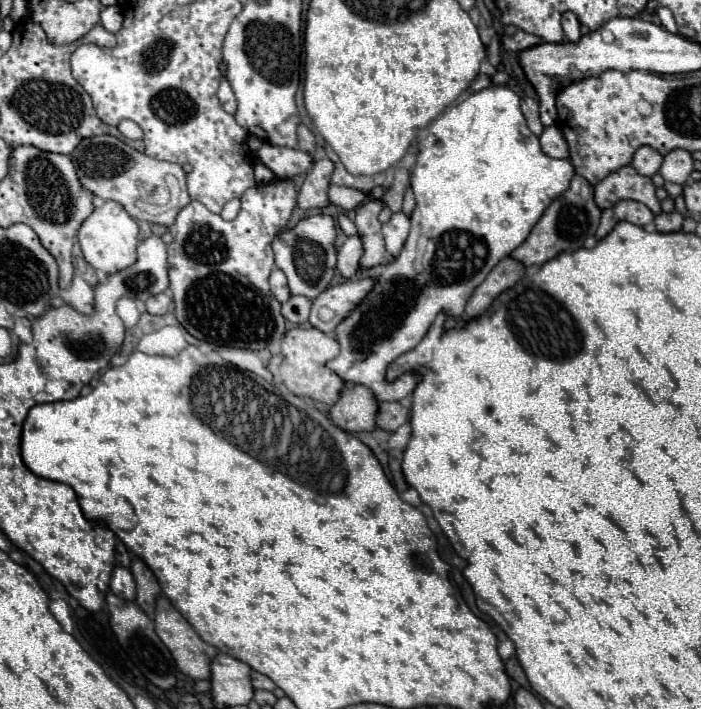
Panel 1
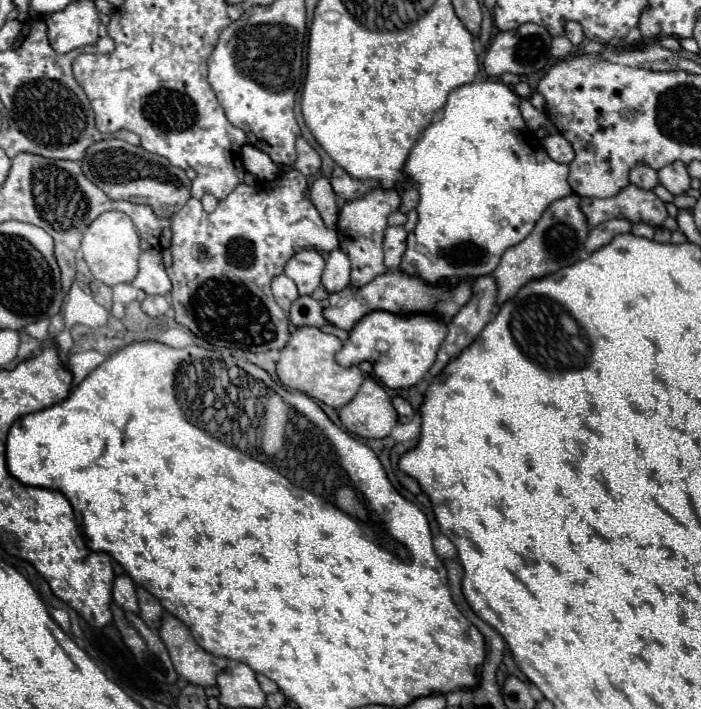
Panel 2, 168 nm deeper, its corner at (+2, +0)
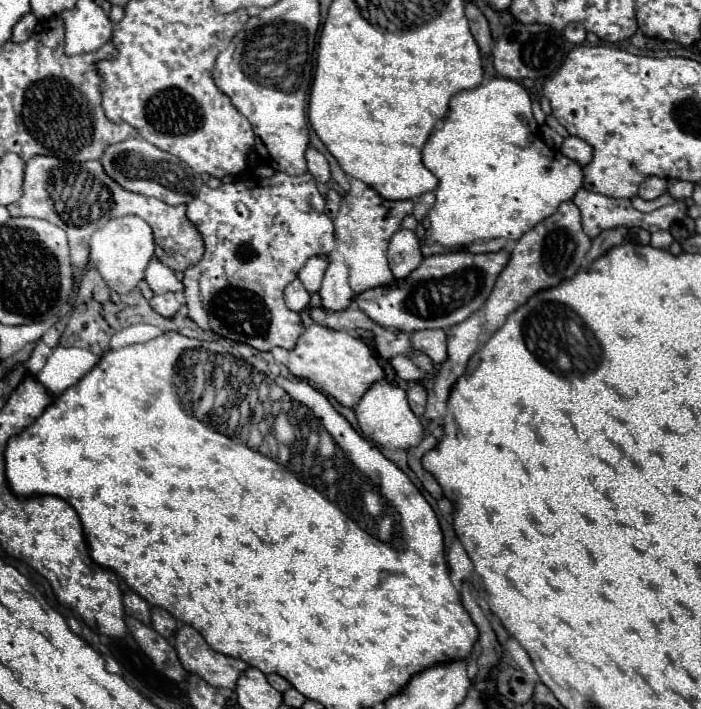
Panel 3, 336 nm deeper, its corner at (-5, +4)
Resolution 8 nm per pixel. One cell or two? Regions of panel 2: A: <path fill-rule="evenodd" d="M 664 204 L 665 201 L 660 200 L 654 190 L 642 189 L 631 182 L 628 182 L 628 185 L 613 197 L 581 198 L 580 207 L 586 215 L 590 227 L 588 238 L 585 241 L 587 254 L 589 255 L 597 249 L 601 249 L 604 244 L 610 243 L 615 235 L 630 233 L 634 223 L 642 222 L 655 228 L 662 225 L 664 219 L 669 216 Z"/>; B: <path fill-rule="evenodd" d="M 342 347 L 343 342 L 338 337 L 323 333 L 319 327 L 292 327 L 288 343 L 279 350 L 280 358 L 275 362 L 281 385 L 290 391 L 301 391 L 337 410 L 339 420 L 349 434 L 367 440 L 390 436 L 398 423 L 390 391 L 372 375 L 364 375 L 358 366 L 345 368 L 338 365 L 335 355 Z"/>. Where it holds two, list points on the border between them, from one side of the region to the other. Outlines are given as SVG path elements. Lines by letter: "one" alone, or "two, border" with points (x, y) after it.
A: two, border (632, 224), (628, 218), (615, 217), (600, 222), (590, 230)
B: two, border (366, 375), (354, 396), (336, 409)

